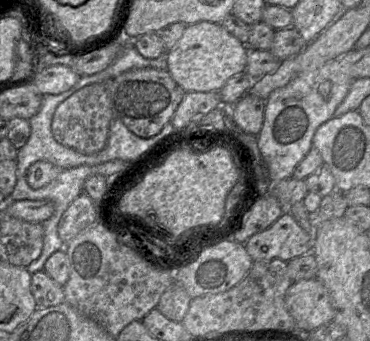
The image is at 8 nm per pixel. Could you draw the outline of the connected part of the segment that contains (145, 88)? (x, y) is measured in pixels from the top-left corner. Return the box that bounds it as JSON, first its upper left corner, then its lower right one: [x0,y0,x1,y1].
[52,69,185,155]

